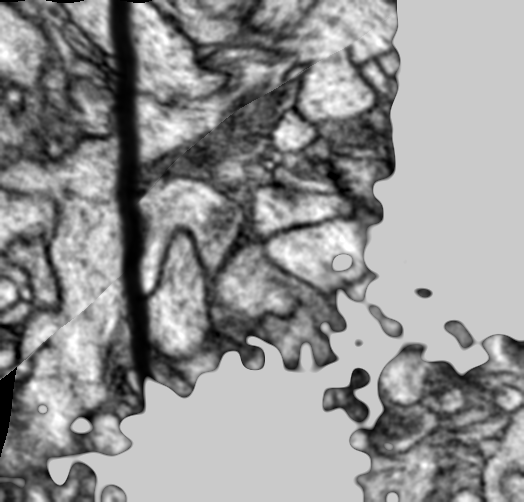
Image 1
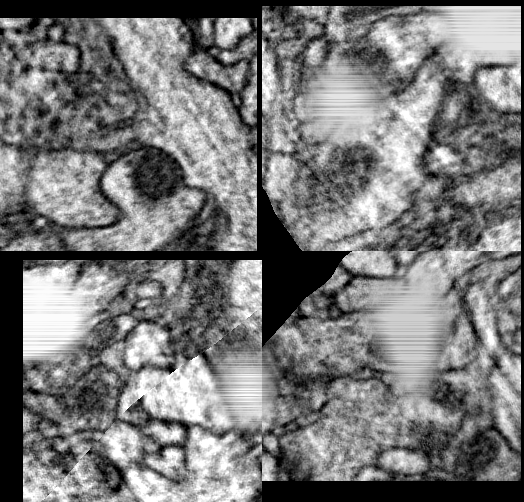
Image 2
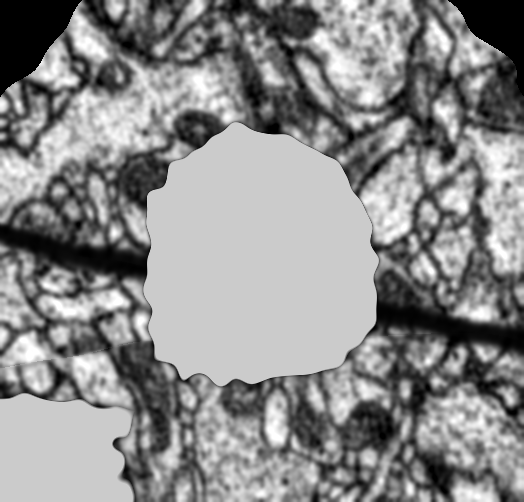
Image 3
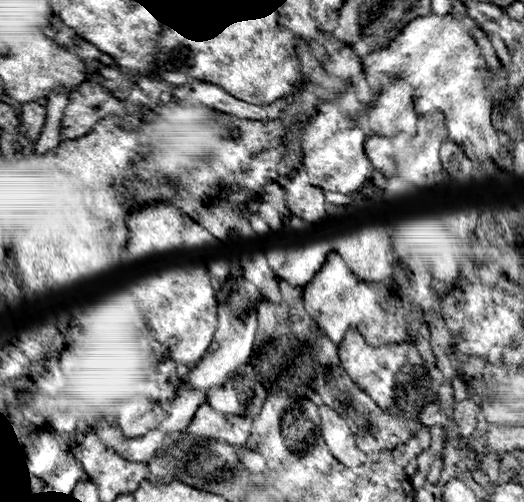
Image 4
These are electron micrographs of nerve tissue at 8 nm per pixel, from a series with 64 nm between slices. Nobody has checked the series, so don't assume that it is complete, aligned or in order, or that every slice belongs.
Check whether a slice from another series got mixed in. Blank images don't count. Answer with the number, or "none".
none

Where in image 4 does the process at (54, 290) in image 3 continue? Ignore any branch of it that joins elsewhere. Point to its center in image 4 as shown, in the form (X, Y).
(136, 417)

